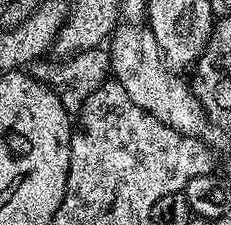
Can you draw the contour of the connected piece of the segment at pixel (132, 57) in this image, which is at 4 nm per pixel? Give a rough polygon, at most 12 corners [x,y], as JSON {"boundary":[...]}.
{"boundary":[[148,26],[114,31],[112,75],[171,130],[200,137],[207,117],[165,65]]}

